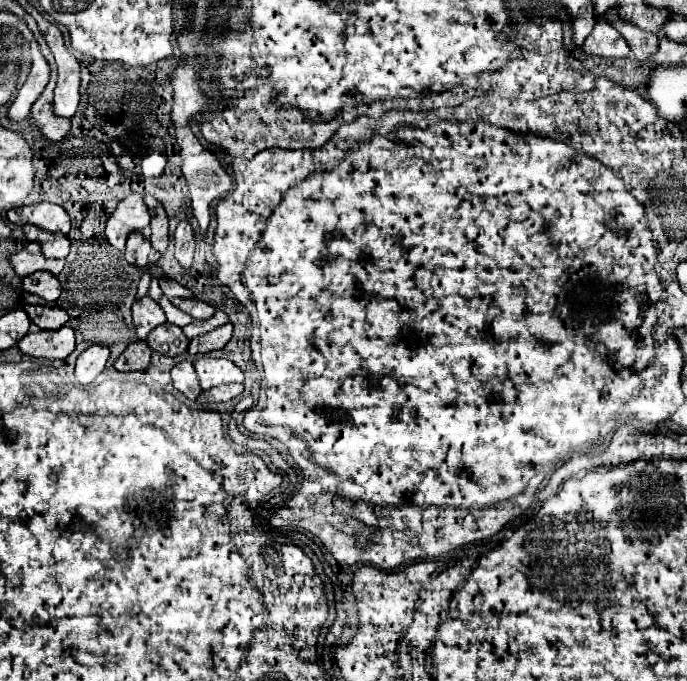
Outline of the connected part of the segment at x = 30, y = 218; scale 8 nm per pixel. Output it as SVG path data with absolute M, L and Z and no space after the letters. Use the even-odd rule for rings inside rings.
M41 202L41 204L31 204L31 206L21 206L13 208L7 212L7 218L13 224L35 224L47 232L63 232L67 234L71 230L71 218L65 212L63 206L51 204L51 202Z

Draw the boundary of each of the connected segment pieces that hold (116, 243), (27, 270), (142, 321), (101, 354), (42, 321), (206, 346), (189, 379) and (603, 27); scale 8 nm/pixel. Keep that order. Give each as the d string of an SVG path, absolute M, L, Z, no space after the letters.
M139 192L123 198L105 224L105 236L109 244L117 250L125 250L125 240L133 230L143 230L149 224L151 216Z
M31 244L27 248L23 248L21 252L13 254L11 256L11 264L15 268L15 272L23 278L23 276L29 276L31 272L37 272L37 270L47 270L51 274L59 274L63 270L63 264L65 264L65 258L45 258L39 244Z
M145 296L133 302L133 324L137 328L137 338L145 340L147 334L163 322L167 322L167 318L155 300Z
M93 344L83 354L79 354L75 364L75 376L79 384L91 384L103 372L107 358L109 358L109 348L101 344Z
M25 306L31 322L41 330L59 330L67 324L69 316L59 306Z
M225 324L203 336L197 336L197 352L205 354L205 352L221 350L231 340L231 334L233 334L233 324Z
M183 360L171 368L171 380L173 380L173 386L189 400L195 400L201 394L201 386L195 376L193 362L189 360Z
M603 18L595 24L591 36L583 44L583 50L587 54L611 56L611 58L629 56L627 40L623 40L623 36L607 20L603 20Z

